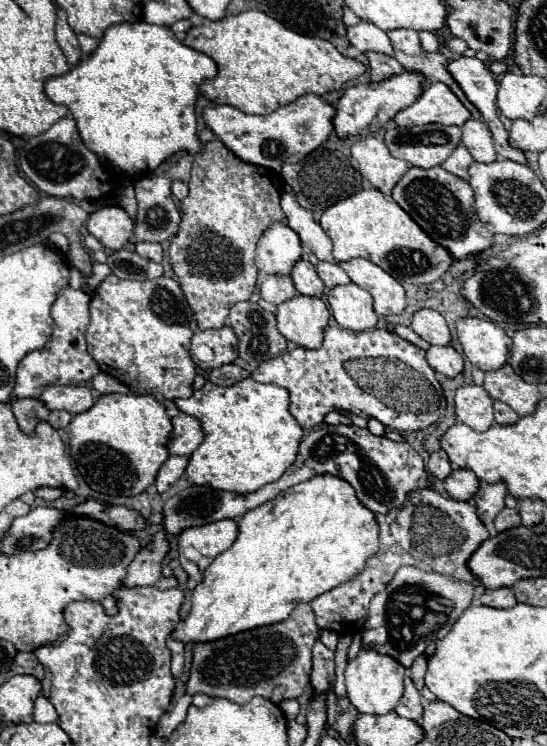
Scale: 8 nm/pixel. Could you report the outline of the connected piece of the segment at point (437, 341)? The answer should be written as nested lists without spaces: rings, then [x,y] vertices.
[[[418,310],[412,316],[412,330],[424,338],[426,342],[430,342],[432,346],[448,346],[450,344],[450,328],[446,324],[446,320],[442,318],[442,314],[438,314],[436,310]]]

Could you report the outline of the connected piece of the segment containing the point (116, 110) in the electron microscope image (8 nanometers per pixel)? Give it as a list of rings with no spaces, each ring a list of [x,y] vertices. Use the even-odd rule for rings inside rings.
[[[140,20],[110,26],[92,54],[84,56],[68,74],[48,78],[44,90],[52,102],[68,106],[76,118],[84,144],[96,152],[100,160],[128,174],[140,174],[156,170],[168,156],[180,150],[190,154],[198,154],[202,150],[202,142],[196,136],[194,104],[200,84],[216,74],[216,62],[210,56],[188,48],[168,26],[154,26]]]

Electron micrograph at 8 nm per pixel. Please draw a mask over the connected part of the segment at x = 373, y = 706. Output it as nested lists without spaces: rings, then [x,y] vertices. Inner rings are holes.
[[[362,650],[354,660],[348,662],[348,668],[346,668],[348,700],[360,714],[376,714],[376,716],[388,714],[394,710],[394,706],[402,698],[404,672],[406,668],[400,666],[394,658],[376,654],[374,650]]]

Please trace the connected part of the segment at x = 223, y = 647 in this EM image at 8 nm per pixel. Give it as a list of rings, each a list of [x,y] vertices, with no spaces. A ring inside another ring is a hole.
[[[300,602],[290,618],[262,626],[256,630],[240,632],[216,642],[194,644],[194,660],[186,684],[188,694],[208,694],[246,704],[252,696],[264,696],[274,704],[288,698],[298,698],[308,682],[312,670],[312,646],[320,636],[310,604]]]

